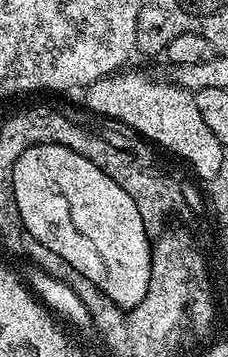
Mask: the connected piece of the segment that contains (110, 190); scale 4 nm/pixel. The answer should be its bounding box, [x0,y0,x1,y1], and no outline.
[16,145,146,309]

